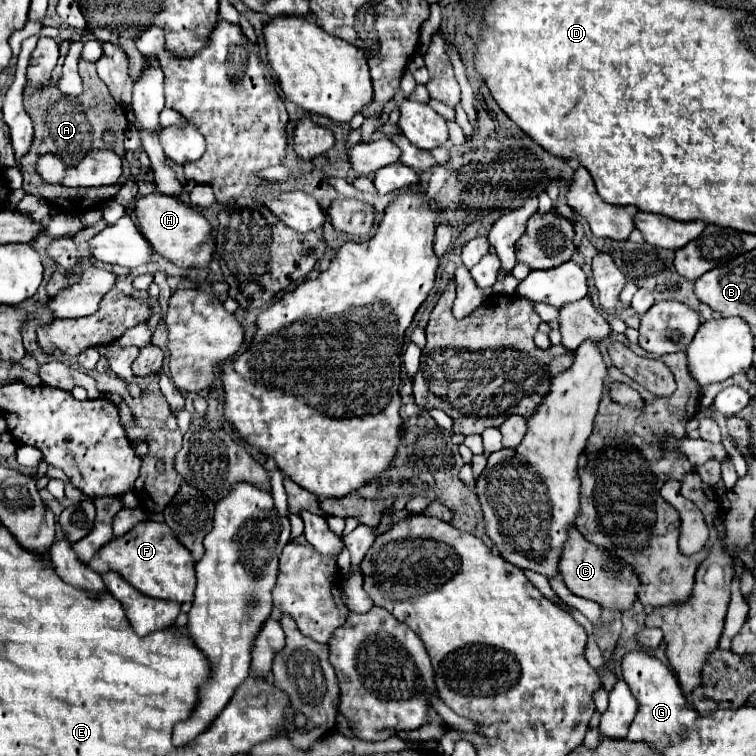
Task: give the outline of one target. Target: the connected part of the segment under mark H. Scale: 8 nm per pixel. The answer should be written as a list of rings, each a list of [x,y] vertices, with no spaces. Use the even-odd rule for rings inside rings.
[[[150,193],[136,201],[136,215],[144,237],[156,253],[160,253],[162,257],[166,257],[182,269],[204,269],[210,265],[214,253],[212,225],[198,209],[176,197]]]

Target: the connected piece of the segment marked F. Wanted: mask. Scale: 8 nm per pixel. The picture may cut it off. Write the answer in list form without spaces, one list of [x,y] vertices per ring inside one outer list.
[[[156,521],[138,523],[126,535],[106,543],[90,559],[88,567],[100,575],[114,571],[142,595],[154,599],[168,599],[178,603],[190,603],[194,599],[196,575],[194,575],[192,555],[188,553],[188,549],[184,549],[184,545],[180,545],[180,541],[176,541],[174,533],[168,529],[166,523],[156,523]]]

